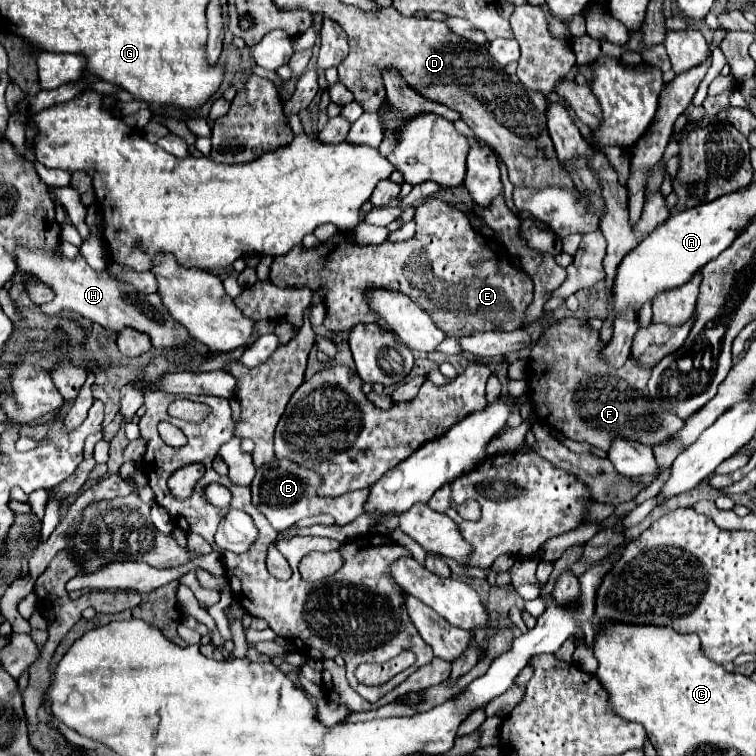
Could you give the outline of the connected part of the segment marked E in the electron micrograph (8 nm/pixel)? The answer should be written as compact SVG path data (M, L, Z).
M428 199L420 207L416 207L416 235L404 243L380 243L368 247L356 247L352 241L352 233L338 231L330 241L320 243L314 249L306 249L304 245L294 247L282 257L274 257L272 263L272 283L278 287L310 287L320 289L326 287L328 293L324 297L326 303L326 319L324 327L330 331L348 331L358 323L372 323L376 315L364 305L364 287L386 287L406 293L414 303L418 303L432 321L446 333L446 335L466 335L474 331L514 331L522 327L524 309L532 301L532 279L516 269L510 261L506 247L494 239L476 233L470 225L468 217L452 209L446 201Z

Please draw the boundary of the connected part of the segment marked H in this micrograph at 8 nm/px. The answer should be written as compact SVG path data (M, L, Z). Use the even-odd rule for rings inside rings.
M20 249L18 267L28 273L34 273L38 279L48 283L56 291L56 299L52 303L40 307L42 313L48 317L54 317L56 313L70 309L112 331L120 331L124 327L134 327L134 329L148 333L152 339L152 345L160 351L172 349L178 343L184 343L184 339L188 339L188 331L180 323L172 321L172 317L164 309L158 295L142 295L142 293L134 291L130 285L124 285L124 283L120 285L118 281L112 281L108 277L108 271L98 275L96 271L92 271L88 267L84 257L80 257L80 255L74 261L70 261L66 257L60 257L60 259L50 257L46 251L40 251L40 249L38 251Z

